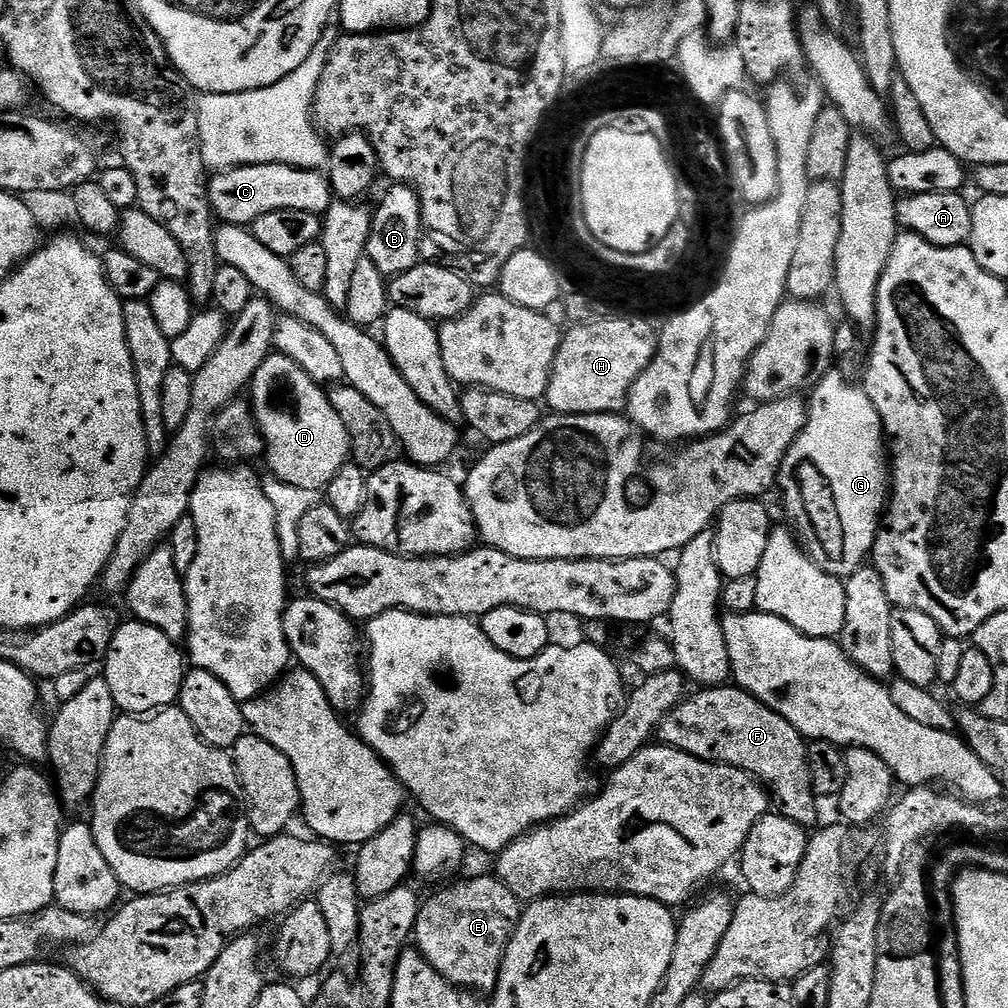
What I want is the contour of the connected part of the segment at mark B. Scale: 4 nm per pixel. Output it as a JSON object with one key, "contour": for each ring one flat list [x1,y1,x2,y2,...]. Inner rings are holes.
{"contour":[[396,182,384,196,380,205,375,205,370,226,370,242,366,258,378,266,385,278,406,274,415,264,421,263,420,239,424,236,420,195,411,184]]}

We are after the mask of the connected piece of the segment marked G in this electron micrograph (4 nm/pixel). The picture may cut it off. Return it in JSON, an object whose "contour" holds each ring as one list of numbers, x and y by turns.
{"contour":[[837,370,815,381,812,400,807,401,808,420,780,464,778,492,784,495,791,527,803,551,821,573,847,578,865,567,876,534,882,527,886,501,890,495,890,460,886,455,886,433,878,410,859,383,851,384]]}

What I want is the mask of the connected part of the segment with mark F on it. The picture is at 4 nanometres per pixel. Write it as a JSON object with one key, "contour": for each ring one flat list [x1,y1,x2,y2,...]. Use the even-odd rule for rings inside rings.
{"contour":[[717,686,704,688,697,696,689,695,671,708,658,729,659,743,670,748,677,748,691,756,703,760,715,760,718,764,729,764,731,768,741,768,743,772,759,780,770,793,771,799,780,803,779,811,790,822,800,828,812,830,821,823,818,797,812,792,810,782,810,766,808,765,809,741,782,714,770,710,758,698,745,692,739,686]]}

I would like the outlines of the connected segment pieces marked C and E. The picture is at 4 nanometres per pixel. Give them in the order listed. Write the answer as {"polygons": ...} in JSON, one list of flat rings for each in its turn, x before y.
{"polygons":[[[247,164,241,168,225,168,217,171,208,182,208,201,212,203,212,211,225,224,250,226,262,218,262,214,270,214,274,210,306,210,306,214,323,217,333,199,332,185,323,171,285,164]],[[495,875,460,880,421,903,414,933,415,951,421,952,426,962,457,988,491,994,496,990,500,967,521,911,522,901]]]}

